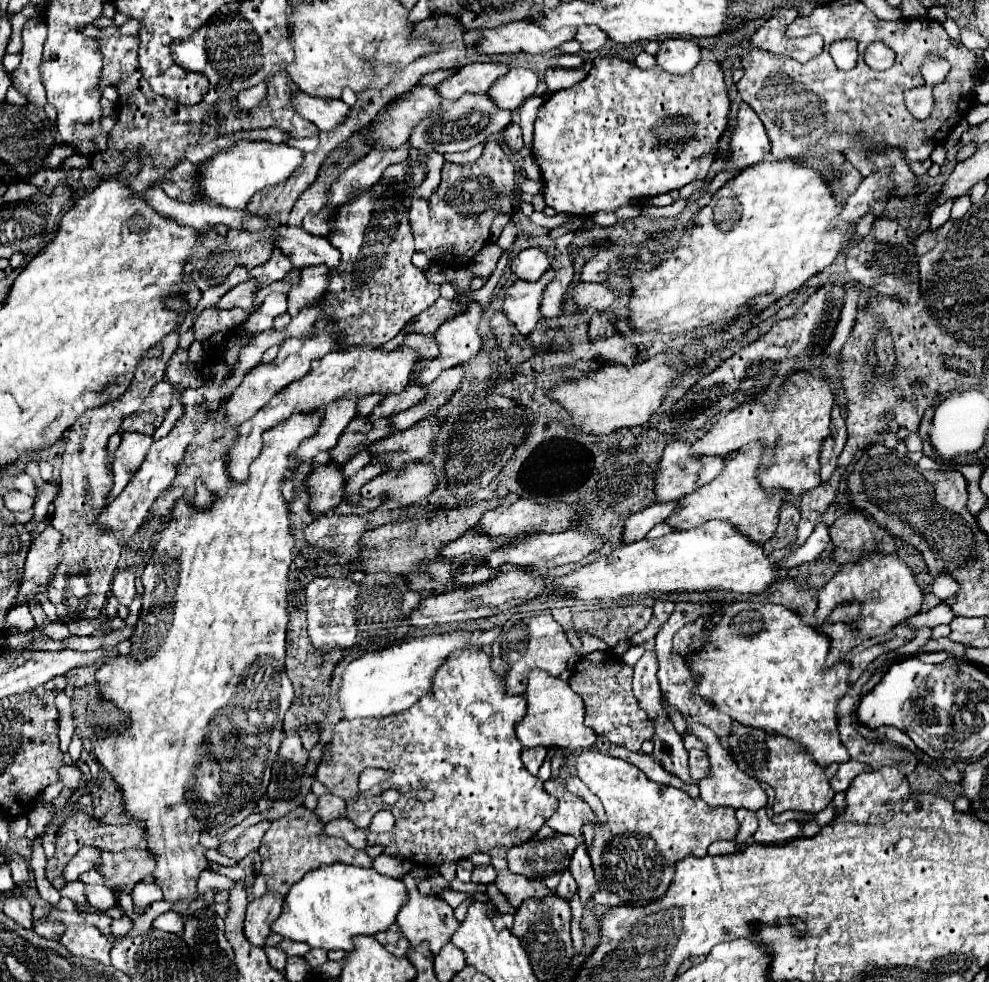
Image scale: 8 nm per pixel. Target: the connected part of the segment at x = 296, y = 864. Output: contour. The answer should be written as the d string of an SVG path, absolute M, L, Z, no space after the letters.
M304 806L272 823L270 831L264 835L262 845L258 849L258 855L262 859L260 873L264 875L270 893L278 893L284 897L294 883L298 883L308 871L318 869L322 863L340 861L340 863L356 865L356 867L372 867L372 857L368 857L366 851L358 851L350 847L344 839L326 837L322 827L324 825L317 816L310 813Z

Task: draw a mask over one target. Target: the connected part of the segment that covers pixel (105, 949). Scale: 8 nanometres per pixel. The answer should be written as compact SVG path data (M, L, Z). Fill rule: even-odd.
M72 925L62 935L60 943L76 957L94 959L102 965L110 965L112 941L92 925Z

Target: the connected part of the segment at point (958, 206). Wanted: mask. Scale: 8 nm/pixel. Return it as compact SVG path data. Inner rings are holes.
M962 195L962 199L958 199L958 201L954 201L954 205L952 205L952 215L950 215L950 221L958 221L966 211L968 211L968 207L970 207L972 203L970 203L970 197L968 195Z

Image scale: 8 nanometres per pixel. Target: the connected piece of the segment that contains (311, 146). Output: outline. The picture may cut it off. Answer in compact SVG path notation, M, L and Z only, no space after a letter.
M319 134L312 137L306 137L306 138L300 138L300 139L294 139L290 138L287 143L290 146L293 146L295 148L298 148L304 152L309 152L311 150L316 150L319 145Z

